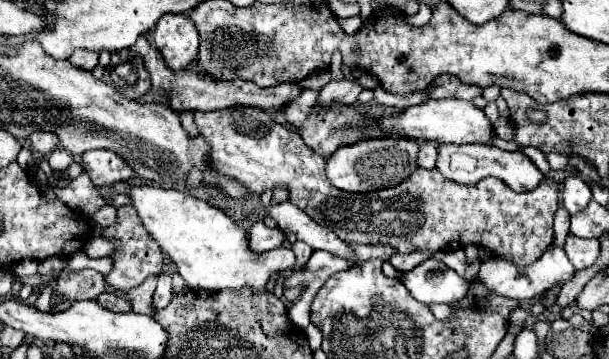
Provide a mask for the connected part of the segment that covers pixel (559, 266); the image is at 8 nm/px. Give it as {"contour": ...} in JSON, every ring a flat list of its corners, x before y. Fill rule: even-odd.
{"contour":[[551,246,549,250,545,250,545,254,533,266,527,266,527,268,517,268,515,264,505,262,501,258,489,258,489,260,481,262,477,280,483,286,487,286,493,294,501,294,505,298,513,298,517,302,523,302,523,300,531,300,531,298,541,296,545,290,549,290,557,282,567,282,571,276,573,276,573,264,569,262,567,254,561,252,561,248]]}

